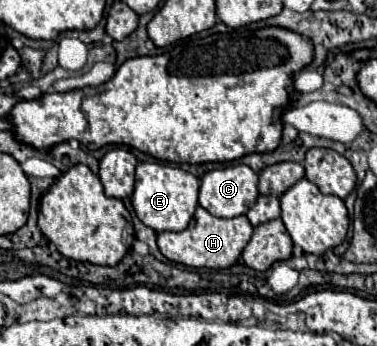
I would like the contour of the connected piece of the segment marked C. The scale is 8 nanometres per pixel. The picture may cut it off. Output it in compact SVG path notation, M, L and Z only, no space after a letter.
M248 165L208 171L200 185L200 205L214 217L238 217L256 203L258 175Z

